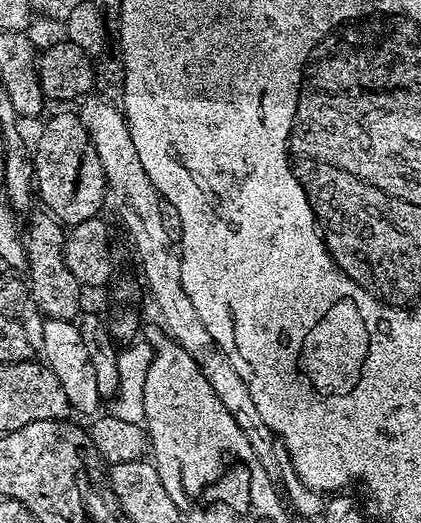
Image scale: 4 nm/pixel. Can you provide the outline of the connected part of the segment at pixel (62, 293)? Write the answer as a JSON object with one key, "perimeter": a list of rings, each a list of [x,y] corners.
{"perimeter":[[[33,213],[27,219],[27,221],[29,220],[28,226],[26,222],[24,250],[28,254],[26,281],[30,287],[30,298],[34,306],[37,306],[44,313],[42,315],[45,319],[72,320],[82,310],[80,307],[82,287],[78,284],[78,280],[74,280],[74,276],[70,276],[70,268],[66,268],[66,260],[64,259],[66,230],[59,219],[53,217],[52,214],[41,213]]]}

